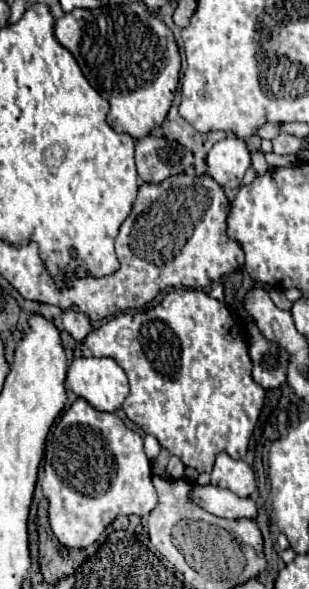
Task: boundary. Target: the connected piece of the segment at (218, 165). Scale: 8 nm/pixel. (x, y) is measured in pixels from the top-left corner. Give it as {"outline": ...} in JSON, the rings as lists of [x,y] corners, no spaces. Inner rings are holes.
{"outline":[[[225,137],[217,141],[207,155],[207,173],[223,187],[237,189],[251,165],[251,155],[243,139]]]}

